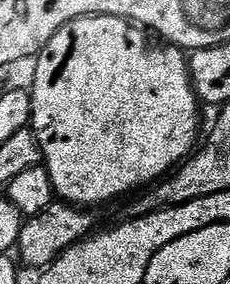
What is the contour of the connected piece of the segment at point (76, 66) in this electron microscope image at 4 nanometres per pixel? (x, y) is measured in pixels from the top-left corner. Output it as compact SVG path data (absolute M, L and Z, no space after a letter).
M84 16L67 22L67 26L57 31L51 42L47 42L41 55L36 57L37 69L33 72L33 84L31 83L33 98L31 127L33 133L37 135L43 166L49 171L54 193L66 204L93 206L89 204L105 204L116 196L128 197L130 195L128 192L132 188L137 188L140 184L152 185L166 174L172 173L178 165L188 160L194 149L198 147L197 127L201 124L202 109L199 107L197 91L193 88L193 80L189 77L189 61L186 53L176 46L165 46L165 49L148 48L145 45L144 35L146 36L146 33L138 25L128 20L121 20L118 16Z

